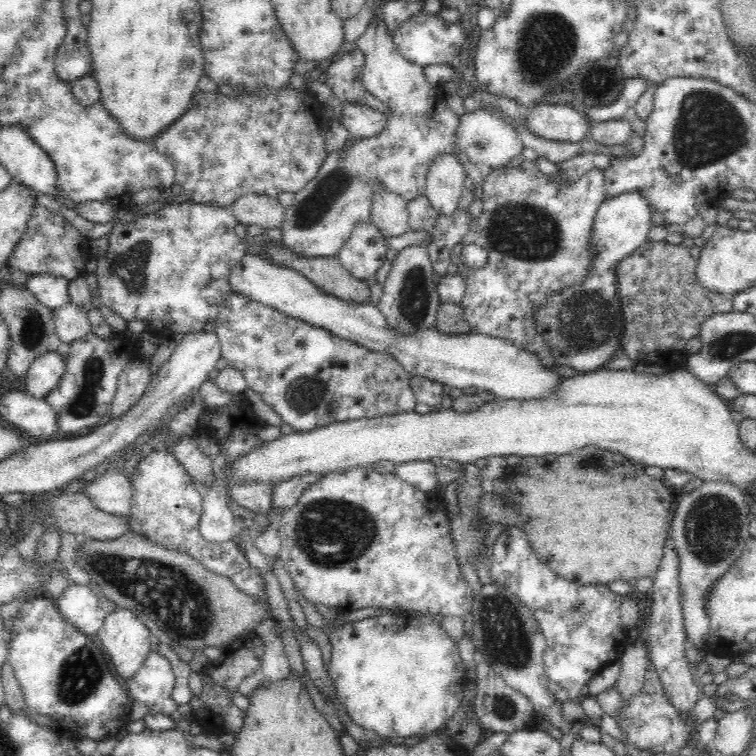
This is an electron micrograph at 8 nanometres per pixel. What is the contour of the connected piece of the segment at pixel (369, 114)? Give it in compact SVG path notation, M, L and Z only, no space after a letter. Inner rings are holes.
M341 100L340 122L348 129L351 138L370 138L386 128L386 115L362 104Z

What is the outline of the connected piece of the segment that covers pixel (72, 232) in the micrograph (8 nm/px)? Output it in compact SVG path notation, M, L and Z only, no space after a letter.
M36 202L28 219L26 232L18 240L6 264L26 274L51 274L74 280L88 274L85 266L92 258L90 241L91 239L80 233L60 213L52 212Z

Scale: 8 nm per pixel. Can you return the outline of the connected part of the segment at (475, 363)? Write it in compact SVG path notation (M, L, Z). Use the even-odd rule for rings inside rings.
M261 251L247 252L229 270L228 278L233 293L329 330L372 351L386 351L410 376L426 377L442 383L447 389L474 386L478 391L488 391L502 400L539 399L553 393L564 378L553 367L540 364L537 356L518 348L508 339L474 333L444 334L436 327L418 330L412 335L396 332L388 326L376 304L354 304L328 295L294 269L282 267L270 257L262 257Z

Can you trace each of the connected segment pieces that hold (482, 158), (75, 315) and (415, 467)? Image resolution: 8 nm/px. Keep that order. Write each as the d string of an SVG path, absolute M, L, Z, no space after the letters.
M482 107L474 112L465 110L459 117L460 124L456 128L455 141L458 147L468 156L468 159L480 168L502 168L510 163L512 158L521 155L524 147L522 139L512 125Z
M72 302L53 309L53 323L57 338L70 344L91 331L86 313Z
M432 461L395 463L394 474L424 493L437 489L436 466Z

